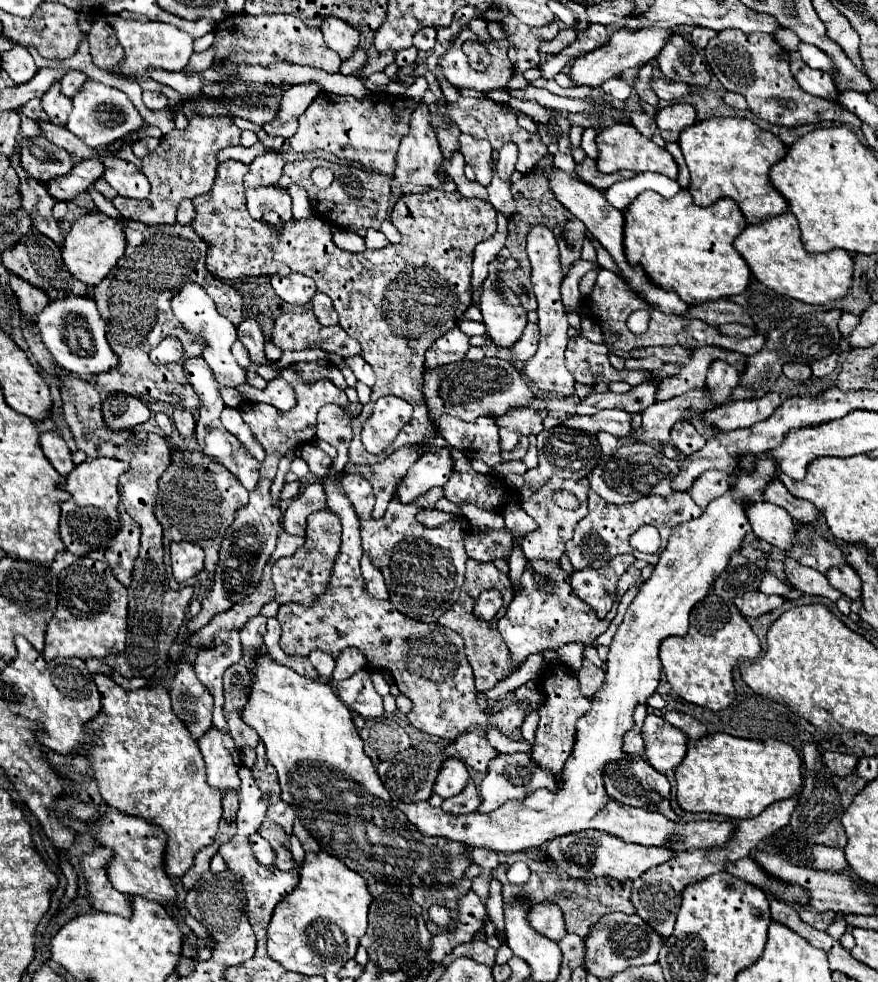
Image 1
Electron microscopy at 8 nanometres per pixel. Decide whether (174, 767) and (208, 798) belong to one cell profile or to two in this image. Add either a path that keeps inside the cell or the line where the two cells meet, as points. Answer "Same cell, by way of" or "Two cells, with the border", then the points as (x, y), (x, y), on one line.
Same cell, by way of (188, 781)

